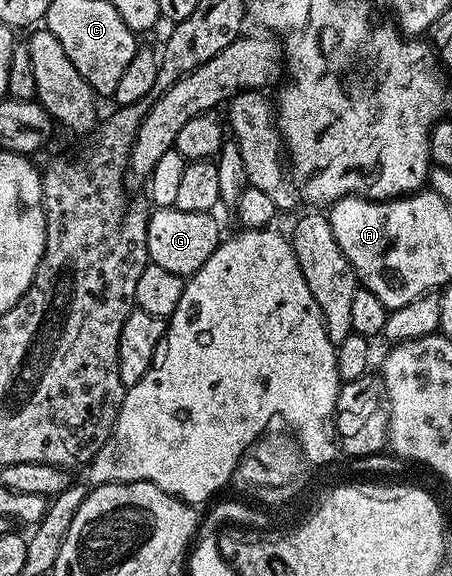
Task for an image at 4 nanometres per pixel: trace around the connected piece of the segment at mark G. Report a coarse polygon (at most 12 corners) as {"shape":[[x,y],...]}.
{"shape":[[154,208],[149,259],[183,278],[224,239],[213,211]]}

